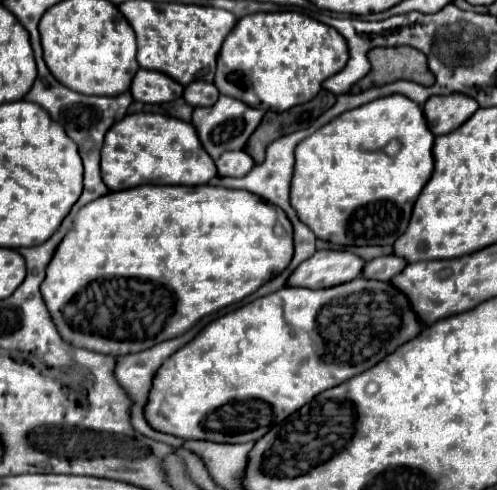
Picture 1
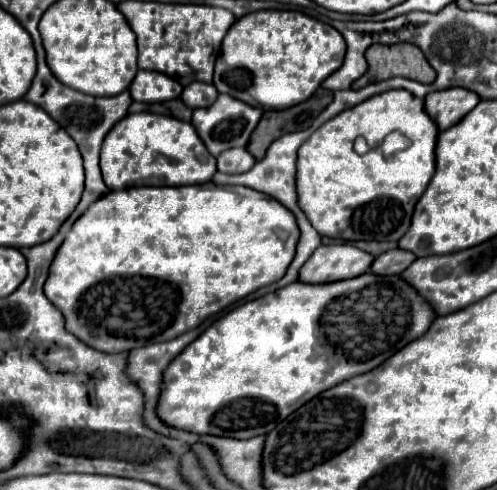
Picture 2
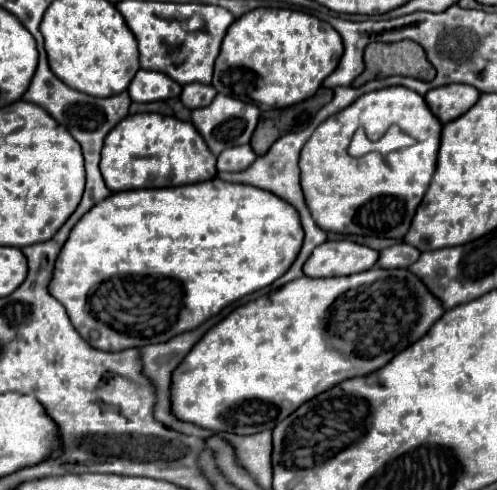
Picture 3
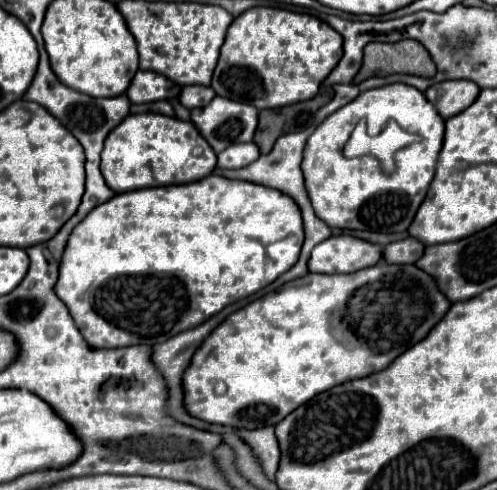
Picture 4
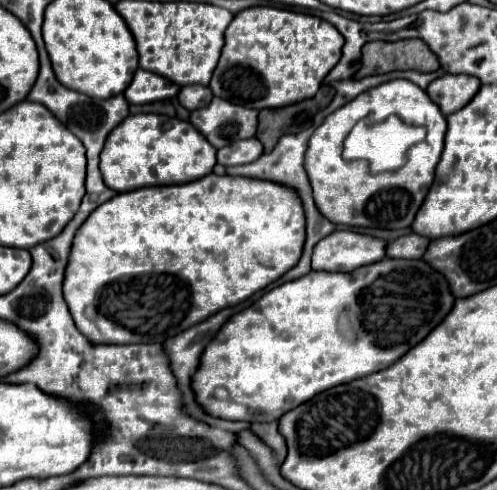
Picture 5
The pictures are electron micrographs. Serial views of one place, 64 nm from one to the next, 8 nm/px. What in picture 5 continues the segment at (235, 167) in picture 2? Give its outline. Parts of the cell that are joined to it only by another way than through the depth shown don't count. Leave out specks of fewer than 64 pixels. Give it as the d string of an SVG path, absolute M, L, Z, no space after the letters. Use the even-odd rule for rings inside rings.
M236 140L236 144L228 144L222 150L218 150L218 164L222 166L238 166L238 164L250 164L262 154L262 144L252 140Z

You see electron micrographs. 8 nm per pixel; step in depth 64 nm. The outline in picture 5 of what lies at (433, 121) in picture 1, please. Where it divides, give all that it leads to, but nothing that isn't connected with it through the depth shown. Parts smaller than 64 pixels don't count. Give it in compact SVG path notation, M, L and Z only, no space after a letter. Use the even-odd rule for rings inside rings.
M442 76L426 88L426 94L444 112L444 116L448 116L464 108L474 98L478 88L480 82L474 76Z

